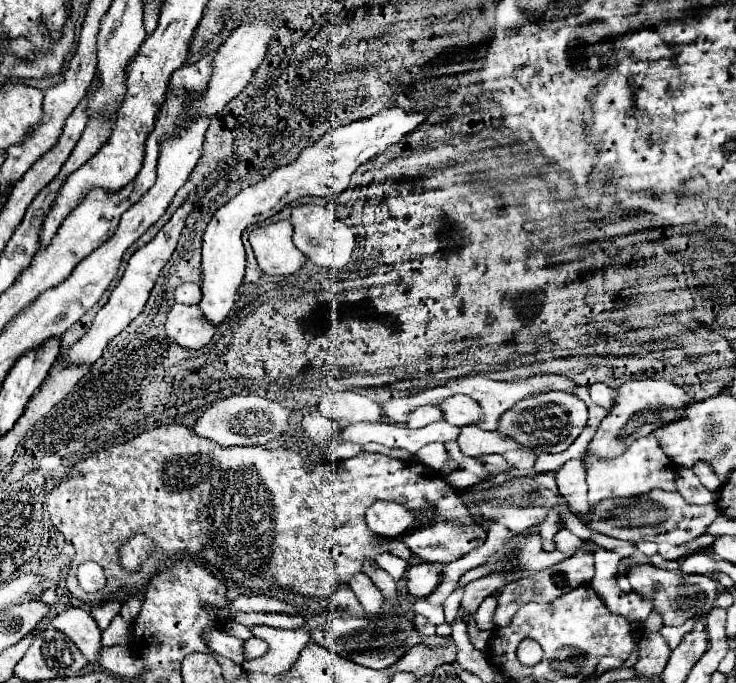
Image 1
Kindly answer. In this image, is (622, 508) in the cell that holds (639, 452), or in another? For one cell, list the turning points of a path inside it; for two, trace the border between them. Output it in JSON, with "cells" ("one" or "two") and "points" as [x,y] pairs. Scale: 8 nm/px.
{"cells":"two","points":[[591,507],[595,507],[600,501],[609,496],[630,498],[650,494],[653,490],[677,492]]}

